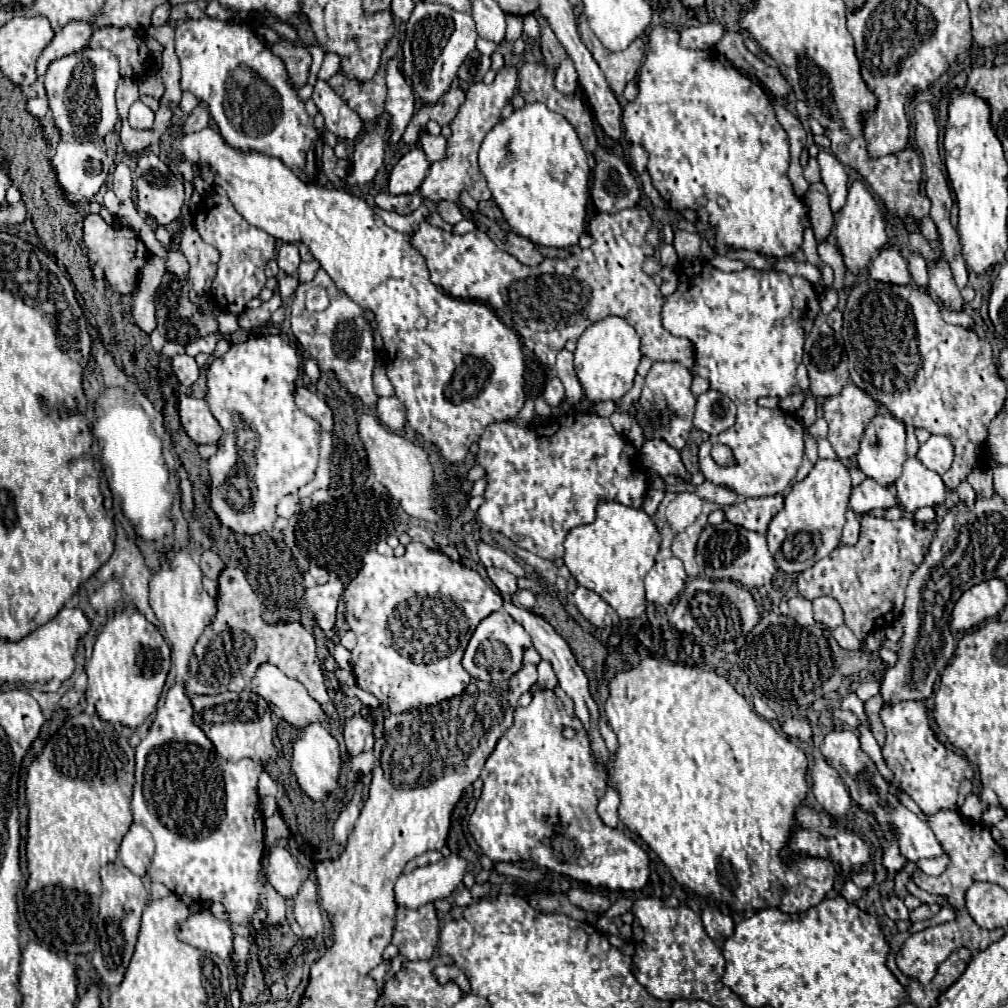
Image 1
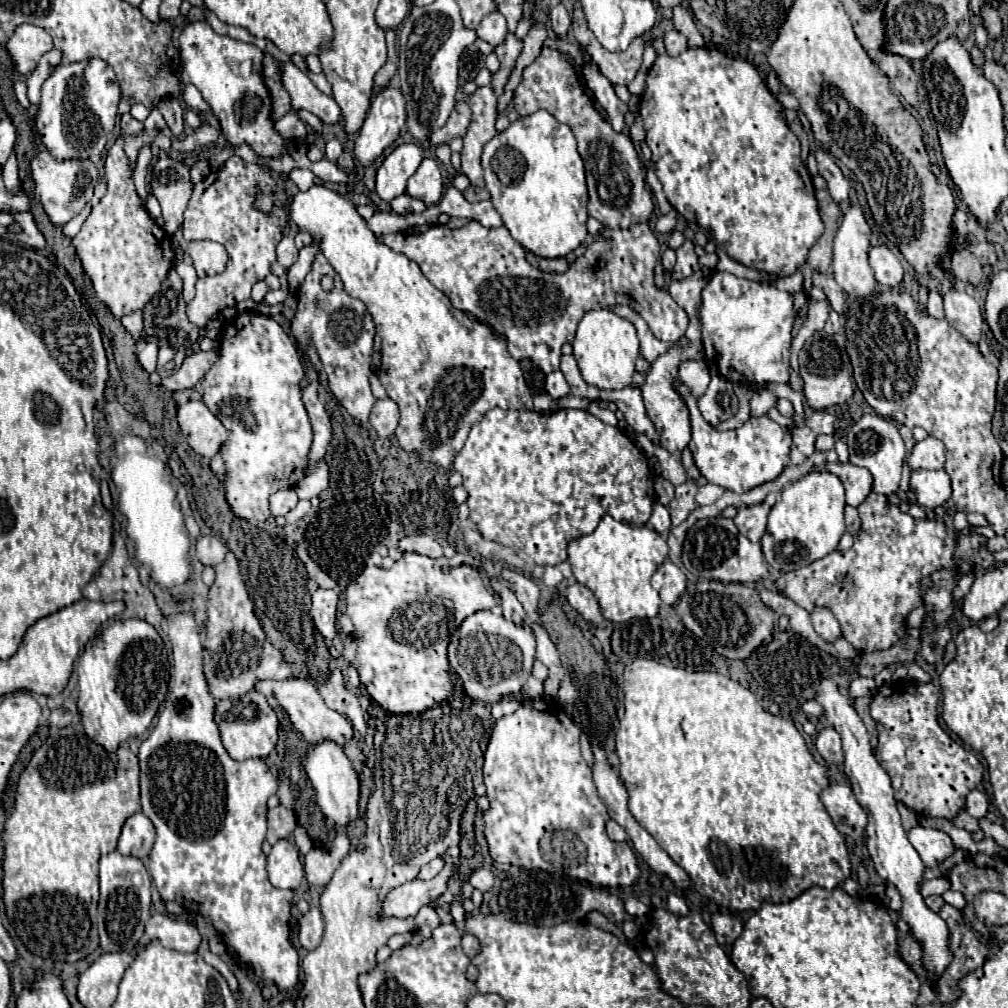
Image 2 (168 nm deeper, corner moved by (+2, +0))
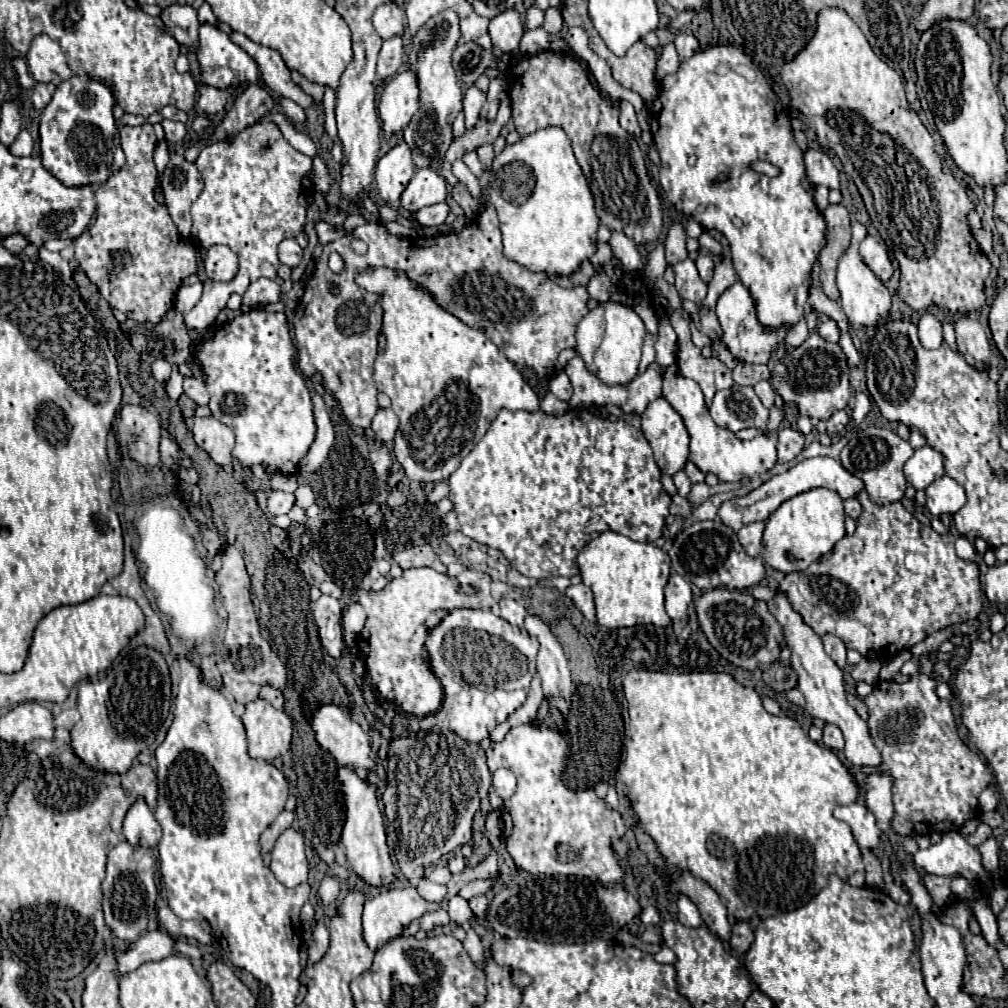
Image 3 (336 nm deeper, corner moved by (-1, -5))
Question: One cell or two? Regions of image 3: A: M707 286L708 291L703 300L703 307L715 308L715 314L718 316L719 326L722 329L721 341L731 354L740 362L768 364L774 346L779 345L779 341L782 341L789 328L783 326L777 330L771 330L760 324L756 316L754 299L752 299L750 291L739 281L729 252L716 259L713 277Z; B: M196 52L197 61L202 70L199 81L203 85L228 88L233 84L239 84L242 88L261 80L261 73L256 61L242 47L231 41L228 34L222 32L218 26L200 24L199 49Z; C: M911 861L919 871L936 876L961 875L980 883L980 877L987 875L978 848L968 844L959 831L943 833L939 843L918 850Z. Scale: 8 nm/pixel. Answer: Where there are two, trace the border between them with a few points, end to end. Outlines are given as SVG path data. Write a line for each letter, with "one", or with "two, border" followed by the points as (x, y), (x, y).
A: two, border (738, 280), (716, 300), (715, 307)
B: one
C: one

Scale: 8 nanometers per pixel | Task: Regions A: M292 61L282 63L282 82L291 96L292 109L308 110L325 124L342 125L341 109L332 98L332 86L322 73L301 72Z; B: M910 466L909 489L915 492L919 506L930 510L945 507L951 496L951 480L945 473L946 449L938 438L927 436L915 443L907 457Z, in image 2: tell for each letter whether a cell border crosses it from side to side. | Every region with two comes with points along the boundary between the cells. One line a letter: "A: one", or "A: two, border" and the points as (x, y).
A: two, border (307, 71), (308, 78), (324, 93), (331, 96)
B: two, border (910, 469), (921, 467), (929, 470), (943, 470)

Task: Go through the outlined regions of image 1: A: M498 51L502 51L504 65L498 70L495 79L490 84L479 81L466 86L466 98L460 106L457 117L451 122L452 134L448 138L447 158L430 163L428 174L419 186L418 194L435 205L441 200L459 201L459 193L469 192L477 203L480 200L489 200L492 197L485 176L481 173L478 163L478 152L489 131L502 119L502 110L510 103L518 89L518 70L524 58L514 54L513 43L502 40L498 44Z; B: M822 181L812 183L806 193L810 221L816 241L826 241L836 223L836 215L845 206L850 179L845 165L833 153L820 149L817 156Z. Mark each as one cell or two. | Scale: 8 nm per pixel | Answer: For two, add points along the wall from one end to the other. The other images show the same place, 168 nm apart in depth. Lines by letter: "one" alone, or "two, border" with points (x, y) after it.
A: one
B: two, border (822, 181), (828, 194), (830, 210), (835, 215)

